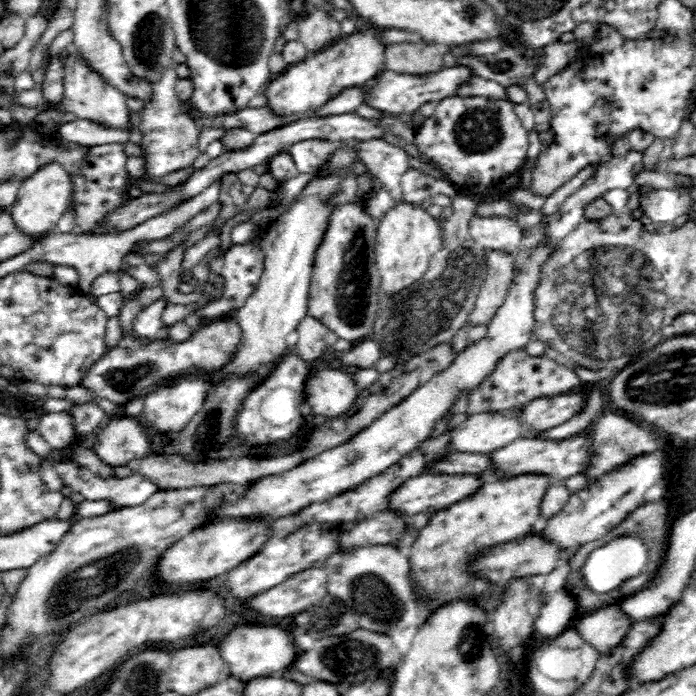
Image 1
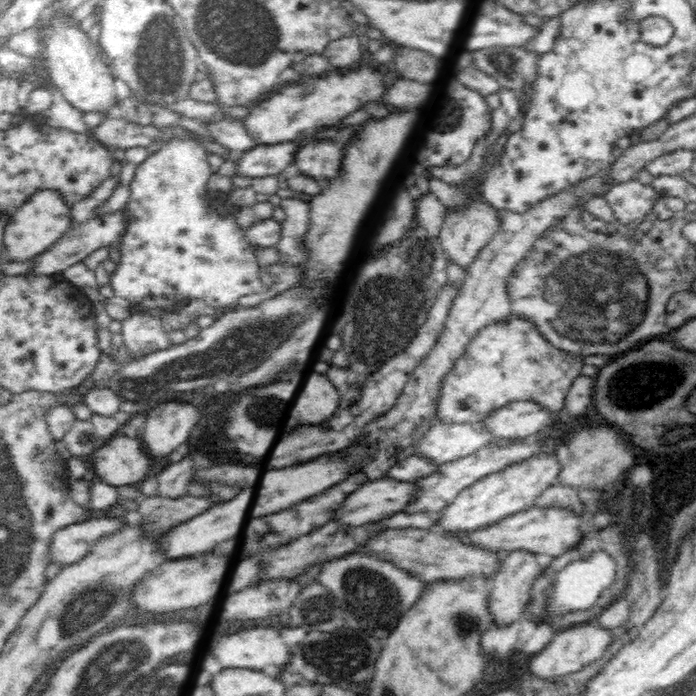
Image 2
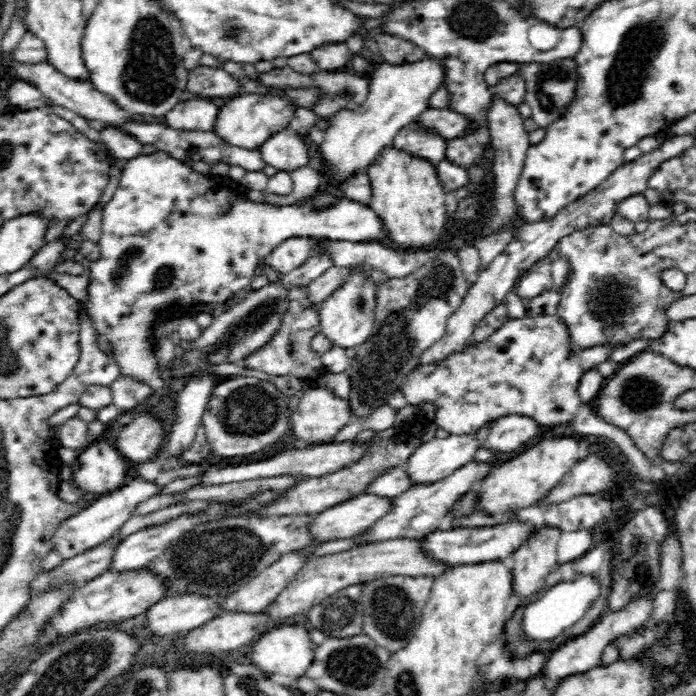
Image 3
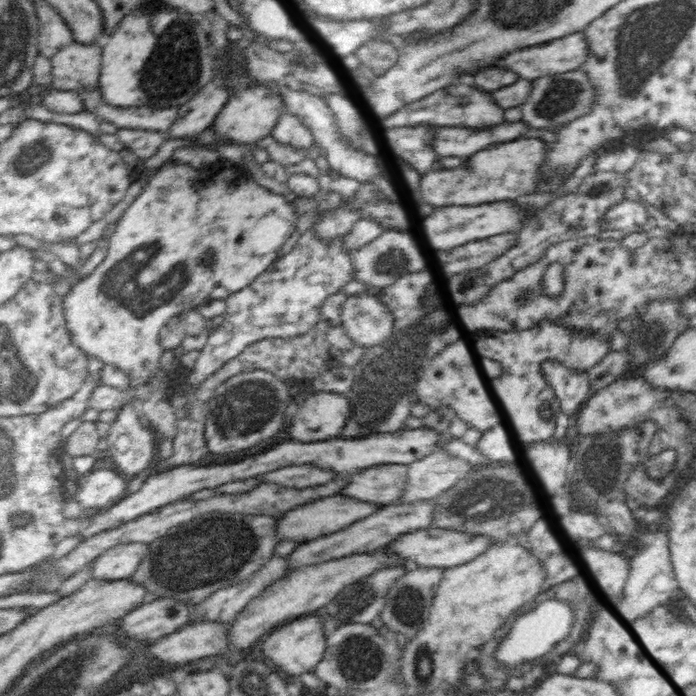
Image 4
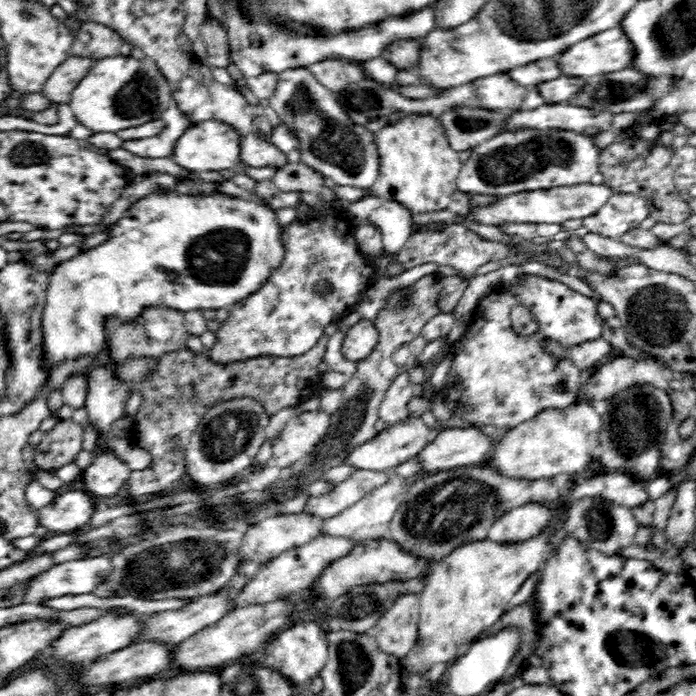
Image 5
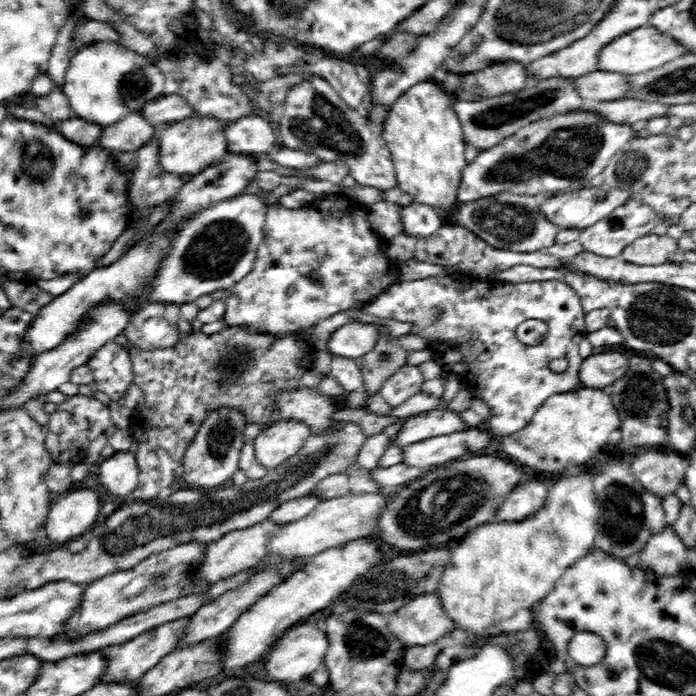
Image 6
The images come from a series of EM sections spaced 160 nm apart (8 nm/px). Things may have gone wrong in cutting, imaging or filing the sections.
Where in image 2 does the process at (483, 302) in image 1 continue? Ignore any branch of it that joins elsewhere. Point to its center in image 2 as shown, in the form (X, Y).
(467, 228)

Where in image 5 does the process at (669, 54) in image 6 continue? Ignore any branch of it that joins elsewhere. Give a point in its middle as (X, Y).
(612, 51)

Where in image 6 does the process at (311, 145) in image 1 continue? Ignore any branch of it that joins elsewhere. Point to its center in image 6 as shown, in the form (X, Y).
(251, 135)

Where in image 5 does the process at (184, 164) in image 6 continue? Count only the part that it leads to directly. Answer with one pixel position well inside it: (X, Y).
(211, 146)

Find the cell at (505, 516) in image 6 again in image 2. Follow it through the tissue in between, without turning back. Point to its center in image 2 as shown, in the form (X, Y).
(510, 588)

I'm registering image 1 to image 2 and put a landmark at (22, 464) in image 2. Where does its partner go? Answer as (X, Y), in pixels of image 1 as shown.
(11, 460)

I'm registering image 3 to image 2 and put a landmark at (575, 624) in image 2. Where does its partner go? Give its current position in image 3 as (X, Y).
(580, 626)

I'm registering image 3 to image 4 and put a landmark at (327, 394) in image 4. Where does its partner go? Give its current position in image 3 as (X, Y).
(318, 404)

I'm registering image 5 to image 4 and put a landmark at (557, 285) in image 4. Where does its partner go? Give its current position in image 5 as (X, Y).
(562, 271)

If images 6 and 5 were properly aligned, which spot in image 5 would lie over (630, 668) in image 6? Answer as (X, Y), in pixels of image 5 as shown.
(593, 657)

